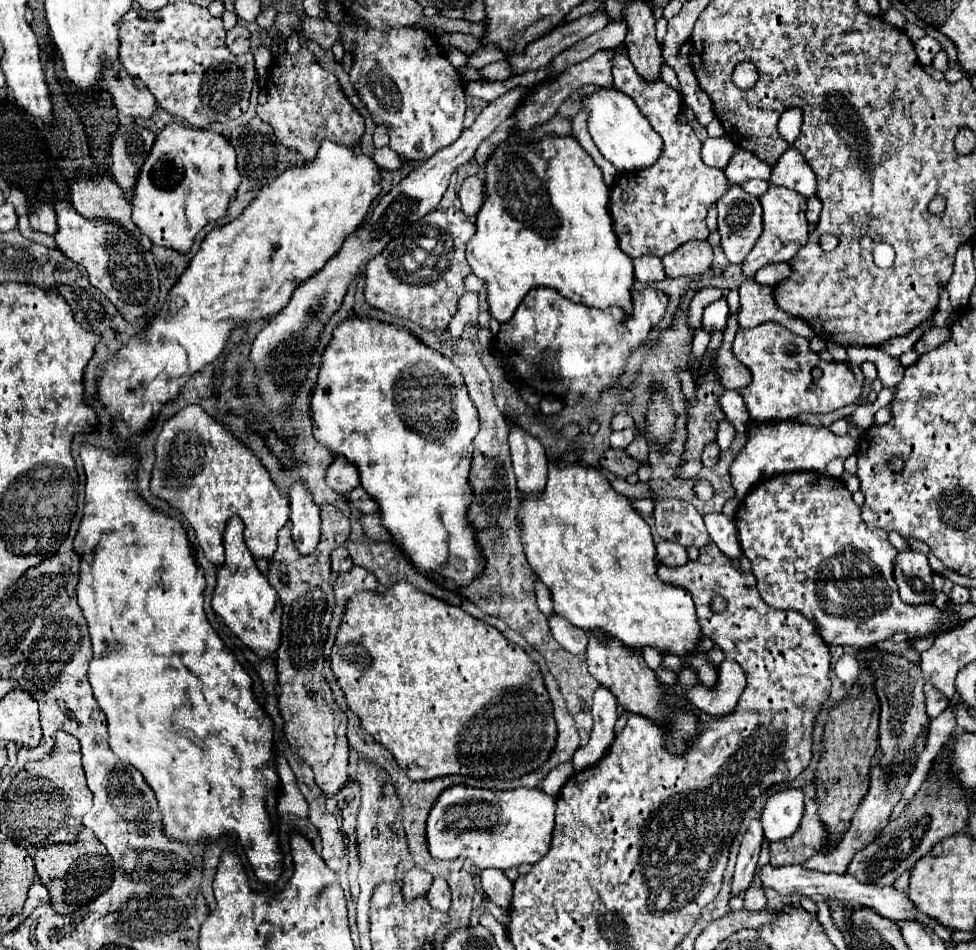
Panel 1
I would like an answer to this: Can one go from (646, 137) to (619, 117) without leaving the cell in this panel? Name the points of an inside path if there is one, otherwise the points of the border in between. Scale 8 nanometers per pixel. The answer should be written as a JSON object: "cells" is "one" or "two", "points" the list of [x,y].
{"cells":"one","points":[[633,131]]}

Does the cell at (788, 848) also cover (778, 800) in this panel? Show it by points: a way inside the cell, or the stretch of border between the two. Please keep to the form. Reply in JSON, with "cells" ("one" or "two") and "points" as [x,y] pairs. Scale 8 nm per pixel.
{"cells":"two","points":[[770,843],[788,839],[799,830],[799,825],[805,812],[805,800]]}

